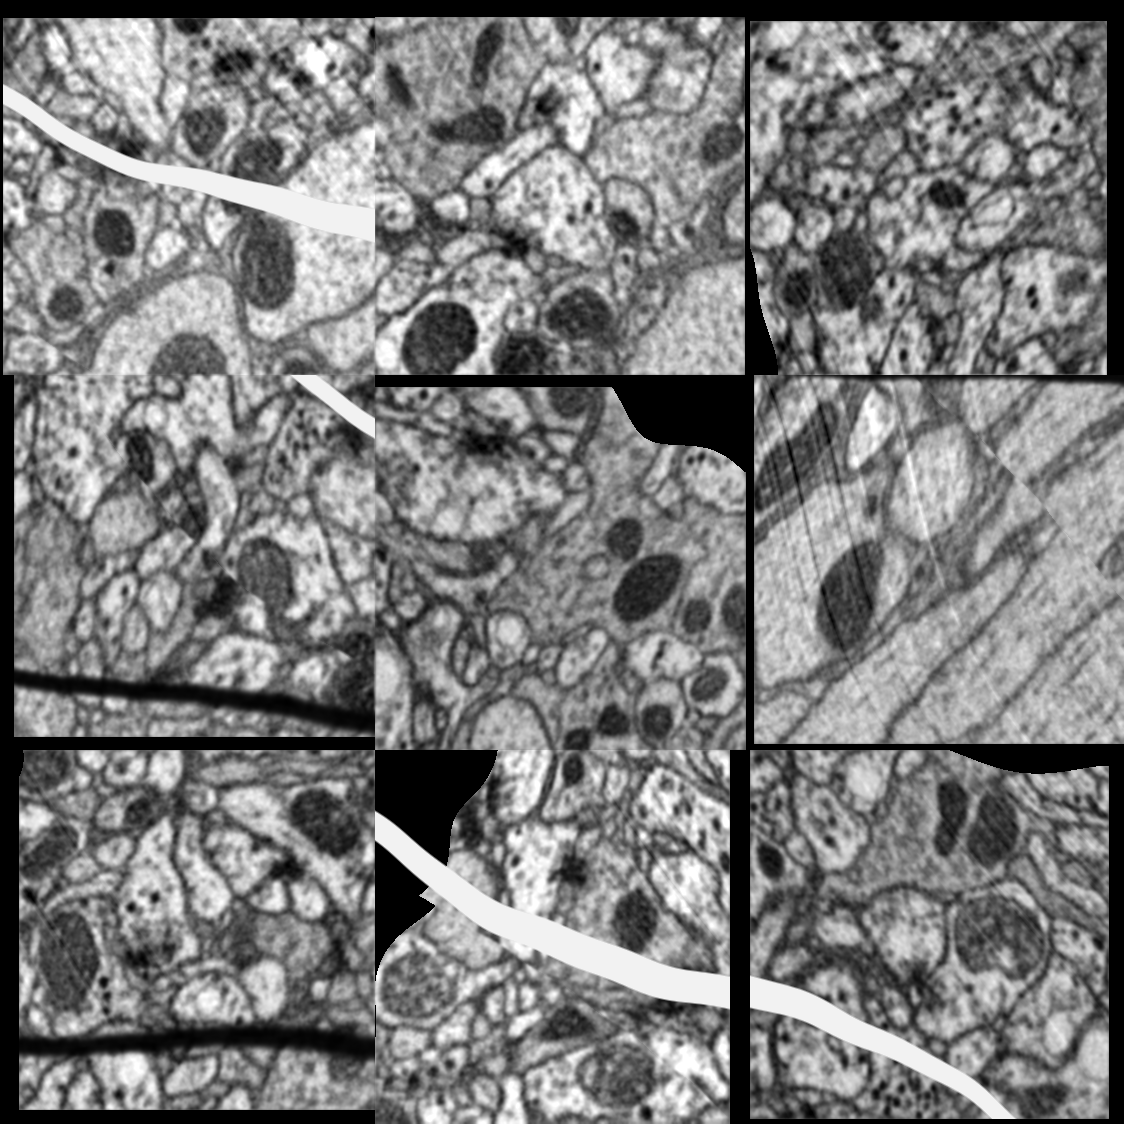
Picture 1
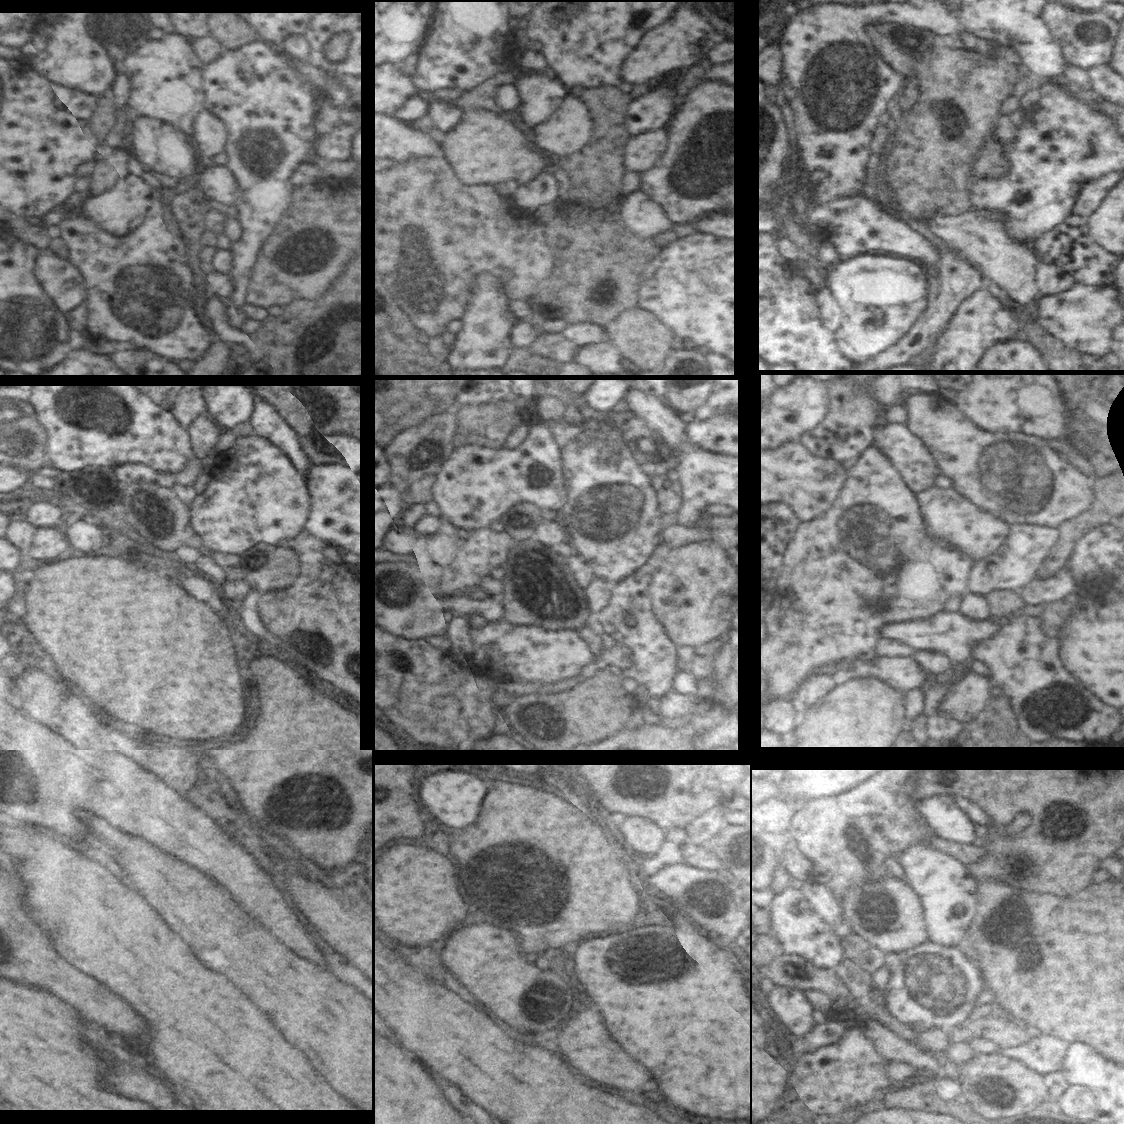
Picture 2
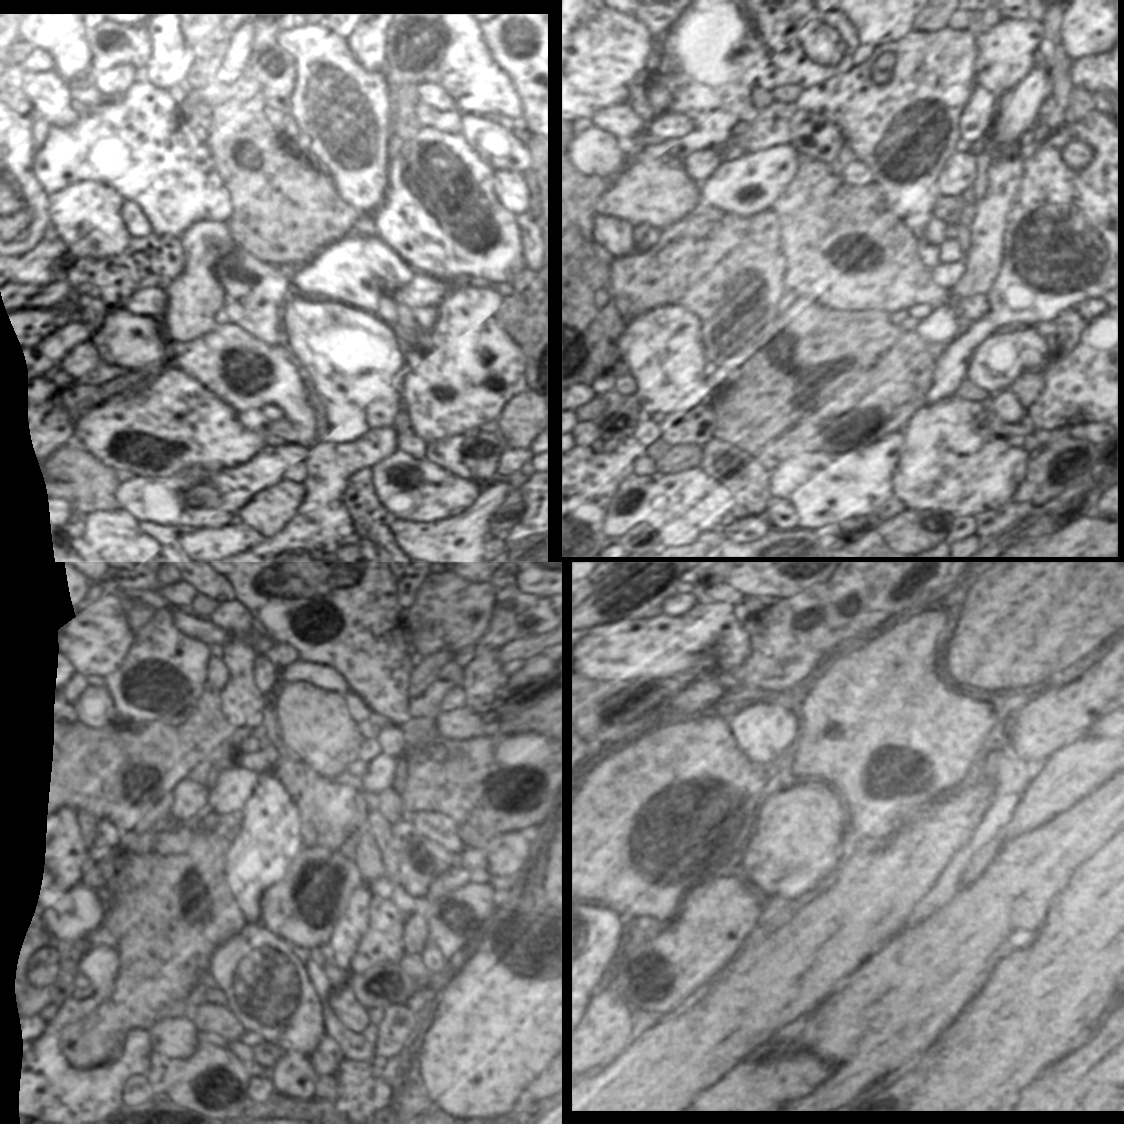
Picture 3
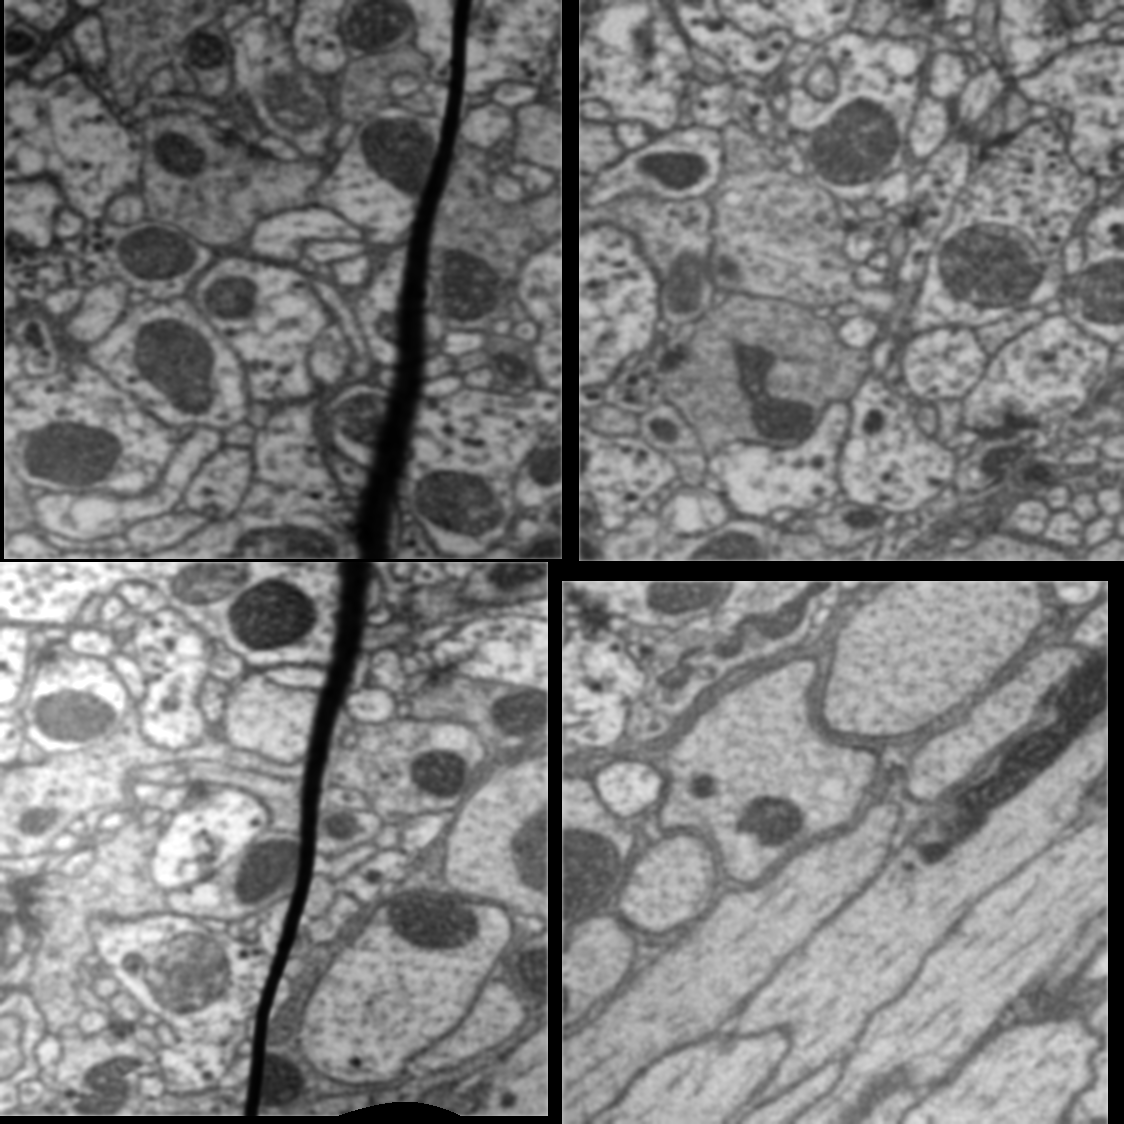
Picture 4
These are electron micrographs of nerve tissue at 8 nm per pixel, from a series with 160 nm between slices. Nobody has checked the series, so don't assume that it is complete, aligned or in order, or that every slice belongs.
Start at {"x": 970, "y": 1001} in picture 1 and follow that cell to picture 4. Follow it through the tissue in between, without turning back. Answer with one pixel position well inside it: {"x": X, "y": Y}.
{"x": 82, "y": 517}

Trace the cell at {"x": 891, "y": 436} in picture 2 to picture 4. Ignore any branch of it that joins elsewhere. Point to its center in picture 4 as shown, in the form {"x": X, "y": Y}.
{"x": 218, "y": 485}

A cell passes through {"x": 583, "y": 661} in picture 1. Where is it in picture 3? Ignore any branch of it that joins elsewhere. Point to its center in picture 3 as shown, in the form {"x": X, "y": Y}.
{"x": 232, "y": 789}

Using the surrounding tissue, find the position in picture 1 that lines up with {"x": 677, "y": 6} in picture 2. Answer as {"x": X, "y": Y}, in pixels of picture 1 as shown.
{"x": 151, "y": 840}

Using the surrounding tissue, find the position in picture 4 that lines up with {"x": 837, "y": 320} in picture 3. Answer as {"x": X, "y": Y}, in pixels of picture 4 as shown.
{"x": 780, "y": 301}

